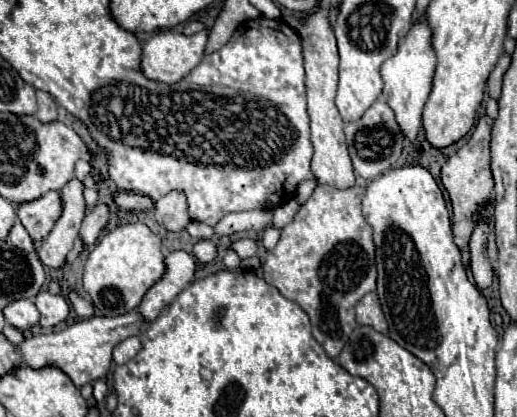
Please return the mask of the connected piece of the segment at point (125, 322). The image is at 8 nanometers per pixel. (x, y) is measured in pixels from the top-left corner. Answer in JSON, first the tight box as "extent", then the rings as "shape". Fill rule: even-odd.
{"extent":[17,311,143,387],"shape":[[[133,311],[127,315],[115,315],[115,317],[91,317],[85,321],[79,321],[63,331],[51,331],[51,333],[29,333],[17,349],[23,353],[25,363],[31,369],[43,369],[43,367],[57,367],[61,369],[75,387],[83,387],[85,383],[93,383],[97,379],[103,379],[111,367],[111,349],[121,343],[123,339],[137,335],[143,327],[143,317]]]}

